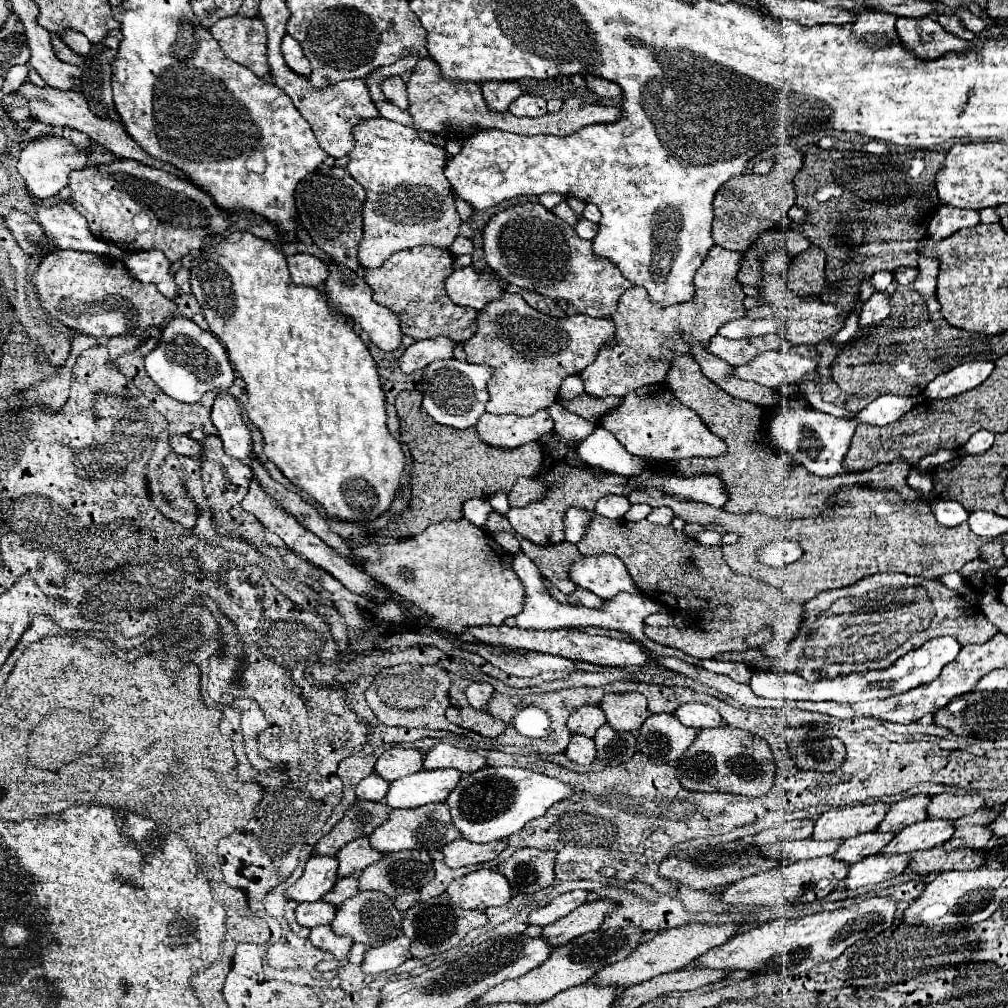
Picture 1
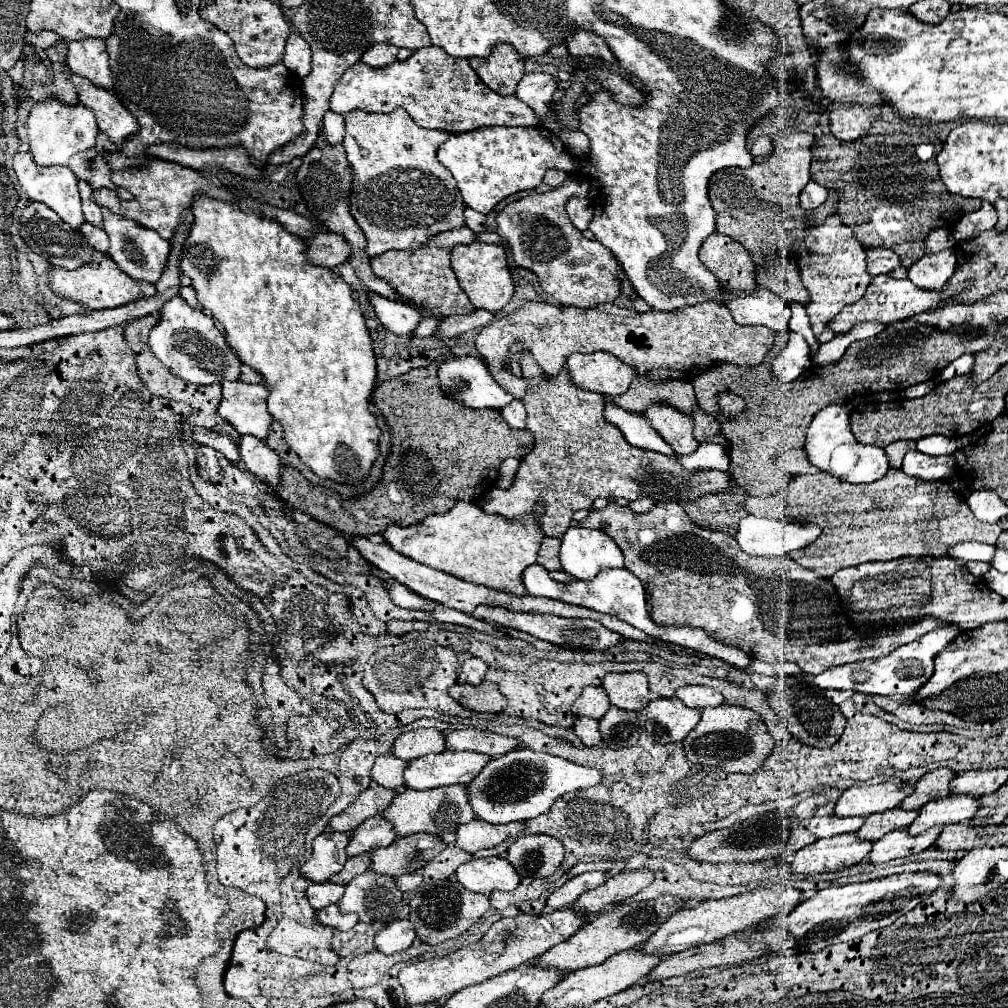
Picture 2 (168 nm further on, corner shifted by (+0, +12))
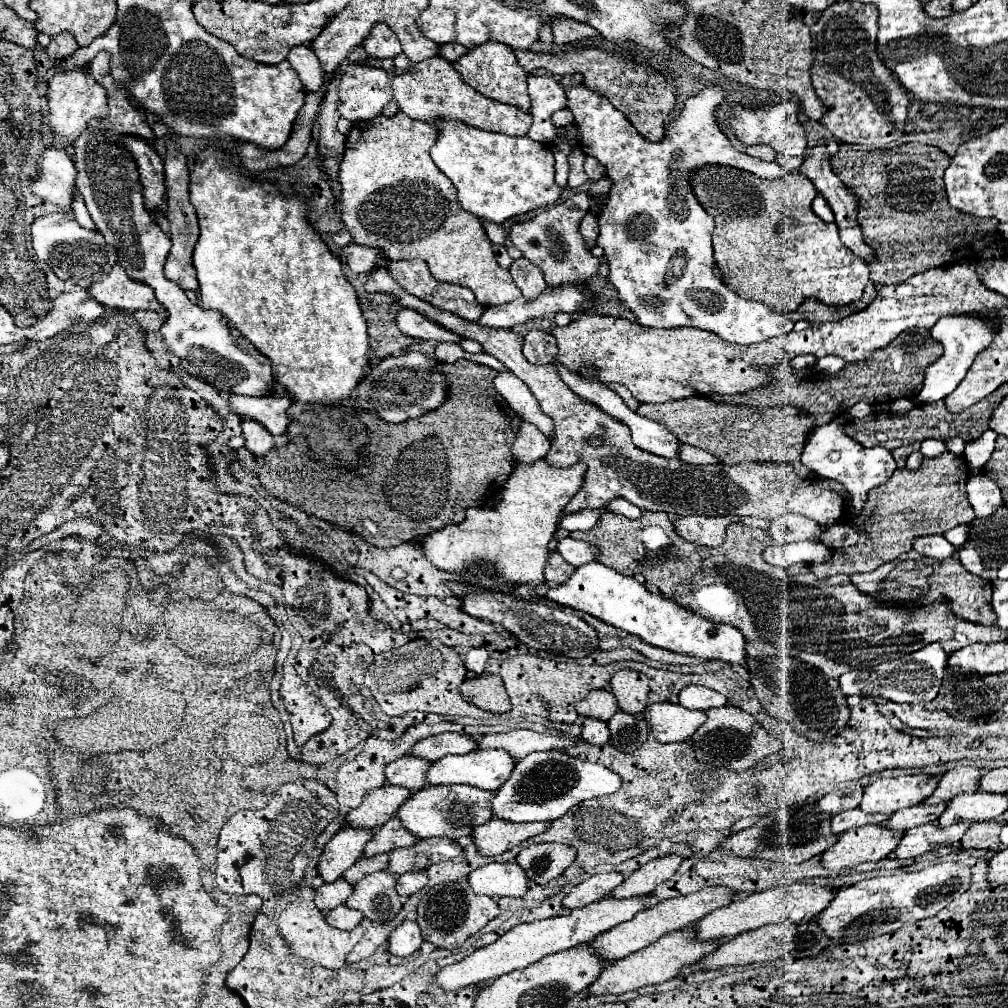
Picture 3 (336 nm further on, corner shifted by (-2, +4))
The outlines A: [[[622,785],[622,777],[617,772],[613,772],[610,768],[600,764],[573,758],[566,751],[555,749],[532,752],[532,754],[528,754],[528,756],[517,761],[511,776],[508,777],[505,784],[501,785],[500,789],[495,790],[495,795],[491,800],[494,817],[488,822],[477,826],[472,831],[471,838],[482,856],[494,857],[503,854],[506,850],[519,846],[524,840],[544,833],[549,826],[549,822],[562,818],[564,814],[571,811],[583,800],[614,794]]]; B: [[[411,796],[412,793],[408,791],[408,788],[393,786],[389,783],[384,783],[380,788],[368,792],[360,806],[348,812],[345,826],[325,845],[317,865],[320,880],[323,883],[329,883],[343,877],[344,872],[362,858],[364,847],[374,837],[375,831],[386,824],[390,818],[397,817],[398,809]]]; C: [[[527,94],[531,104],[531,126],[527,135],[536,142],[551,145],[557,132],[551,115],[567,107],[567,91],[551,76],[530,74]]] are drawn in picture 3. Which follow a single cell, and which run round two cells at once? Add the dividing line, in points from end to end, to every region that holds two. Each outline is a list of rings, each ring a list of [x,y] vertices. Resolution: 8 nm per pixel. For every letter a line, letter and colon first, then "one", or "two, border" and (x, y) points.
A: two, border (494, 817), (509, 819), (512, 822), (539, 820), (548, 822)
B: two, border (345, 825), (367, 827), (374, 831)
C: one

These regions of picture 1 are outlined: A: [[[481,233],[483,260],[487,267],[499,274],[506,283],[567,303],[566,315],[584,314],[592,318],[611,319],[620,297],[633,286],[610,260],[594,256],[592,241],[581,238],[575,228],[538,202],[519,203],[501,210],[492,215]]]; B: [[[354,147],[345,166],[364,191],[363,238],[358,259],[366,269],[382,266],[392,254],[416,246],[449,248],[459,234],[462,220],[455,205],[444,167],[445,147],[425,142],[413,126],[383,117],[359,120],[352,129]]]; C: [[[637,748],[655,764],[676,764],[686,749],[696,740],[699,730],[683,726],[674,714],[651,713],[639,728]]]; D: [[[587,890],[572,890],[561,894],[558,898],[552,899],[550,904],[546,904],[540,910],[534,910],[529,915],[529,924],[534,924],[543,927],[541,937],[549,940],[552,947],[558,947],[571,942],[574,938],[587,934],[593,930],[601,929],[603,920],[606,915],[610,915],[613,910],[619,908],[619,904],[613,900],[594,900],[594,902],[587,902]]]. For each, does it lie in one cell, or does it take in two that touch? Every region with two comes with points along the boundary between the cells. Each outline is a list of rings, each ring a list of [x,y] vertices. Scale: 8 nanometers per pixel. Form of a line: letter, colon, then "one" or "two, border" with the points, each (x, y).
A: one
B: one
C: one
D: two, border (586, 902), (564, 915), (543, 927)

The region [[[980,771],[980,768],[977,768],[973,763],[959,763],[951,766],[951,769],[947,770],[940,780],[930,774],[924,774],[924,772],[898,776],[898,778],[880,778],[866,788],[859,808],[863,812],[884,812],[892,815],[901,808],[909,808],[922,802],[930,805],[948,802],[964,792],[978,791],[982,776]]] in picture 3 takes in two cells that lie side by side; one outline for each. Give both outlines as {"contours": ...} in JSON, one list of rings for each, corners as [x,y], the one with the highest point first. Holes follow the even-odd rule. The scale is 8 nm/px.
{"contours":[[[[973,763],[951,766],[939,780],[936,791],[925,801],[927,804],[948,802],[964,792],[976,792],[980,788],[982,772]]],[[[908,774],[898,778],[880,778],[866,788],[859,808],[863,812],[892,815],[901,808],[925,802],[936,791],[939,780],[930,774]]]]}

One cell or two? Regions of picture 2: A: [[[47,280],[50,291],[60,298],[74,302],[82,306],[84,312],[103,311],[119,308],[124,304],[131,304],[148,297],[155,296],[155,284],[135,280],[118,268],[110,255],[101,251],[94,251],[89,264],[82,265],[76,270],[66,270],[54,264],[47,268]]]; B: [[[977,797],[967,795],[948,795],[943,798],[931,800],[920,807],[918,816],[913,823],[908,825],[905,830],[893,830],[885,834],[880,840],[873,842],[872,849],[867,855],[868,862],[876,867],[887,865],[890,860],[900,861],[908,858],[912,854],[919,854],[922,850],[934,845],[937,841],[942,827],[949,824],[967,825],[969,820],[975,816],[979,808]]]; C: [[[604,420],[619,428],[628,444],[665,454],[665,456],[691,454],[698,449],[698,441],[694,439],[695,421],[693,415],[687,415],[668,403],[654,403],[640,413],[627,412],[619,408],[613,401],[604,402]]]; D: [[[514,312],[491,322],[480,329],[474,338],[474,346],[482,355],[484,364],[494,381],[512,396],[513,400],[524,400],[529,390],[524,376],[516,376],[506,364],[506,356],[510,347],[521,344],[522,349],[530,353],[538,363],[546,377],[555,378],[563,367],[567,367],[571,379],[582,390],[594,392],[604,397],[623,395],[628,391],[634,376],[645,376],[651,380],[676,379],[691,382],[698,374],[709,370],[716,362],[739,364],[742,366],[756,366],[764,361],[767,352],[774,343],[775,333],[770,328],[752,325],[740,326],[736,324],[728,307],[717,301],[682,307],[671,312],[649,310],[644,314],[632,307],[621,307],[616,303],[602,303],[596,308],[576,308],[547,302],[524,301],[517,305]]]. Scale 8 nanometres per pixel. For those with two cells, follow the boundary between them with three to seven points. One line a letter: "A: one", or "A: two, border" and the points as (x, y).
A: one
B: two, border (941, 827), (936, 825), (916, 834), (911, 834), (905, 830)
C: two, border (638, 415), (641, 415), (646, 420), (675, 454)
D: two, border (565, 366), (565, 361), (574, 352), (602, 350), (628, 363), (637, 374)

